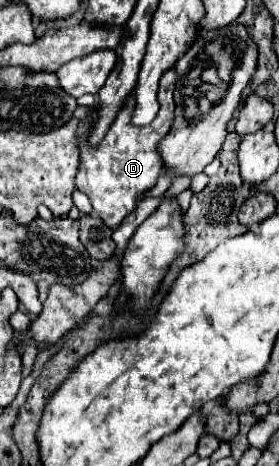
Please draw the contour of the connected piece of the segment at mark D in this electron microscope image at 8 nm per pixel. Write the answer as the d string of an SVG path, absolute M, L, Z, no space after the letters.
M173 68L161 76L161 84L159 84L159 92L157 92L157 100L159 100L161 108L159 108L159 114L155 116L155 120L147 126L131 124L131 116L135 110L135 98L133 98L133 94L129 94L125 98L121 110L117 112L113 124L109 126L105 138L97 146L89 146L89 132L91 132L93 116L87 116L83 120L83 126L77 128L77 142L79 142L81 154L79 154L79 170L75 176L75 188L79 192L87 194L89 202L93 204L95 216L99 216L113 230L125 220L125 216L129 216L135 210L137 198L155 186L155 182L163 170L163 160L159 160L157 144L161 142L161 138L167 136L167 132L173 124L175 80L177 80L177 74Z

